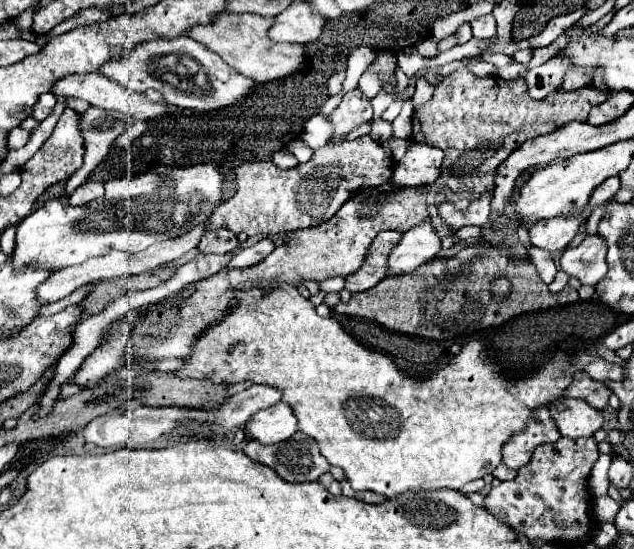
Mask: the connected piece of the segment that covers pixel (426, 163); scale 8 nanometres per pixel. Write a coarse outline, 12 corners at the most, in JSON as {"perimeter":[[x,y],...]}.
{"perimeter":[[409,142],[391,176],[395,188],[431,184],[445,154]]}

